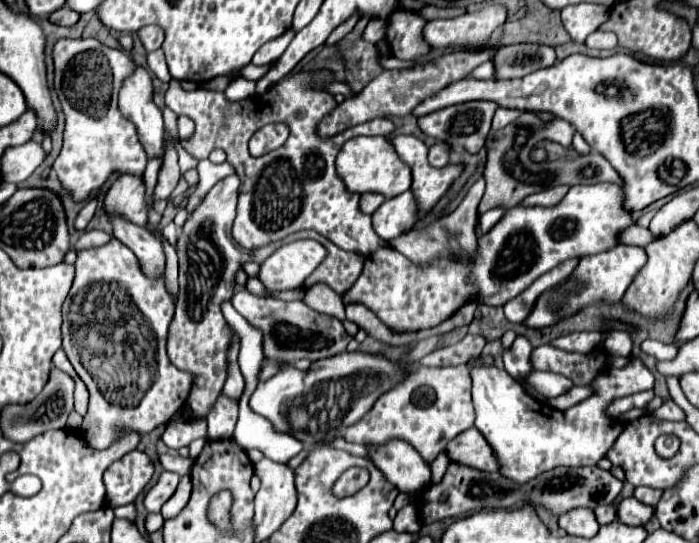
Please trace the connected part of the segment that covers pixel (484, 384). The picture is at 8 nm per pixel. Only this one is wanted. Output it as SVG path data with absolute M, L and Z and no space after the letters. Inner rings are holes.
M630 356L630 362L624 368L610 368L592 382L596 394L590 386L574 386L568 394L548 400L550 408L548 404L540 404L530 398L524 388L506 374L506 370L498 370L494 366L472 366L470 370L476 408L474 426L492 446L500 474L520 485L558 466L594 466L622 430L620 422L606 416L606 406L616 398L652 390L654 386L652 370L638 356Z

